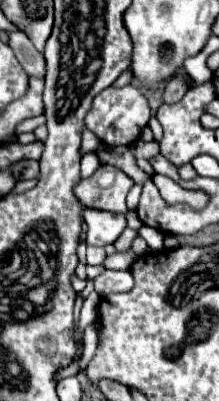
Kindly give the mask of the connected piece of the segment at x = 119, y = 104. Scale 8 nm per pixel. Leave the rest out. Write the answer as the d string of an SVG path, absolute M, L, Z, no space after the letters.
M128 84L124 88L106 88L94 98L92 108L86 114L86 128L92 130L102 142L110 146L132 144L140 138L140 132L148 124L148 120L150 120L150 106L146 96L138 88Z

